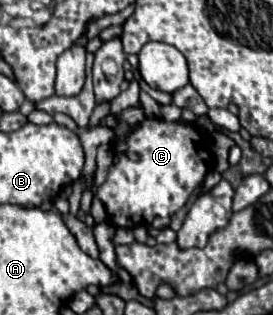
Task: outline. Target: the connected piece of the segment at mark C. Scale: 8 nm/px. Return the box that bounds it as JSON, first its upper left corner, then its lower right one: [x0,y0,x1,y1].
[97,117,211,229]

